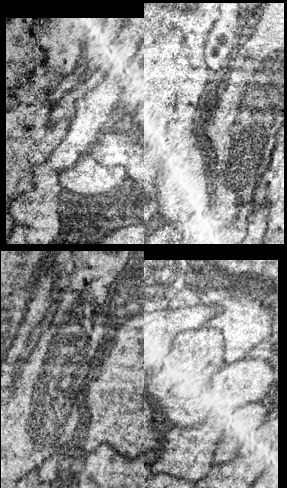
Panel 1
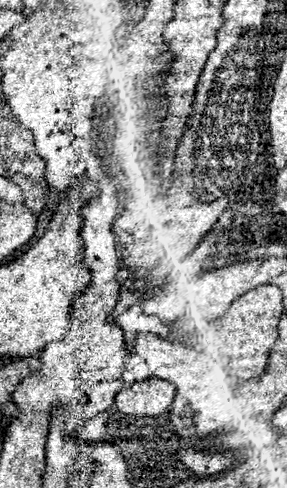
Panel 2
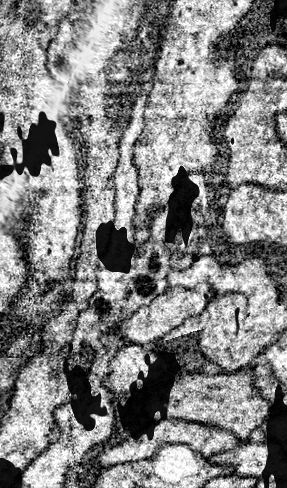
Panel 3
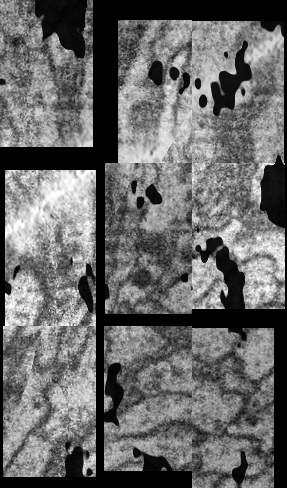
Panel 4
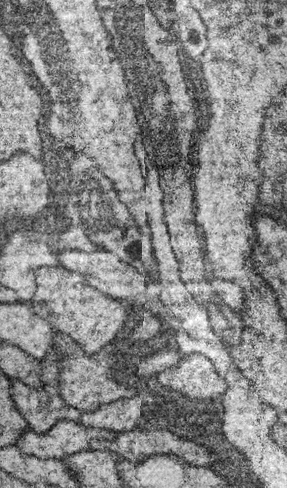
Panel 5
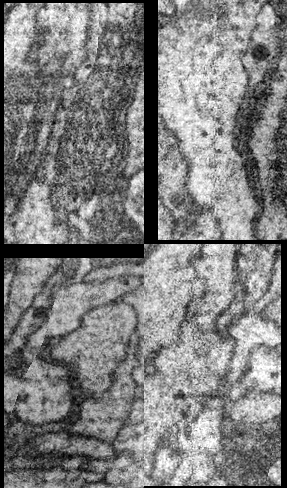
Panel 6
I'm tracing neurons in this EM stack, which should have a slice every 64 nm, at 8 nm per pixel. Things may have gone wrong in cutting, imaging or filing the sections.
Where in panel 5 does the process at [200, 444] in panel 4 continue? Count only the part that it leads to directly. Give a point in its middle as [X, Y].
[65, 437]

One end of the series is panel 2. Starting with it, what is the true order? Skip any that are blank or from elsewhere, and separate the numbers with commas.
2, 6, 1, 5, 3, 4

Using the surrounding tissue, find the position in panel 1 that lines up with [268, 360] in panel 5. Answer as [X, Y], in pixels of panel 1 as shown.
[16, 154]

